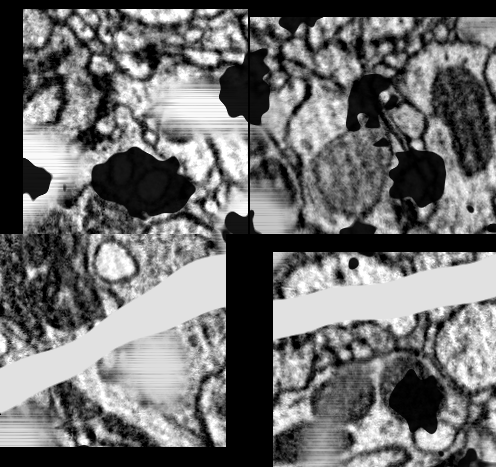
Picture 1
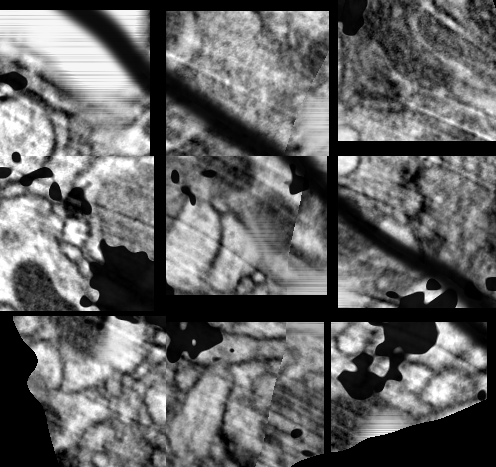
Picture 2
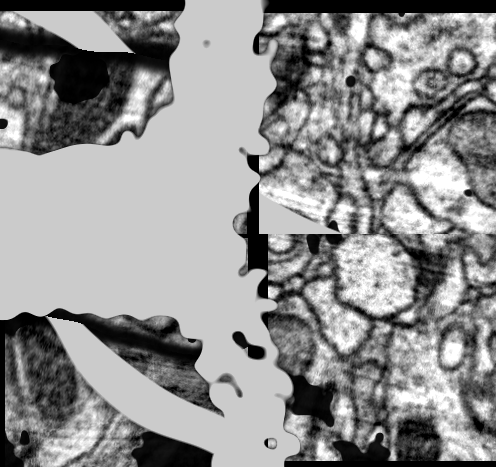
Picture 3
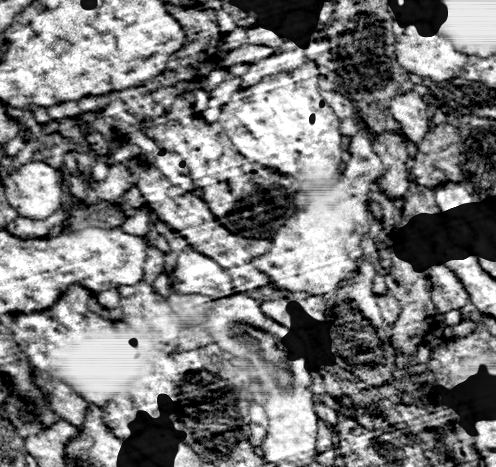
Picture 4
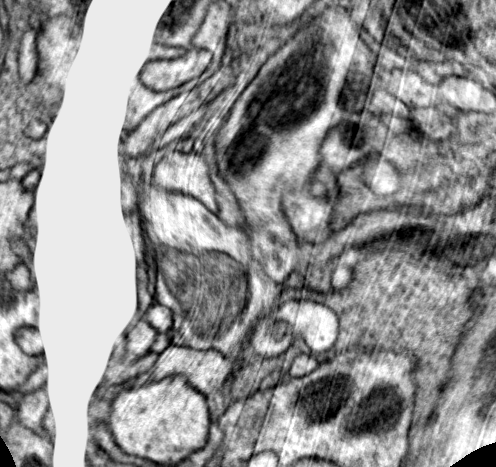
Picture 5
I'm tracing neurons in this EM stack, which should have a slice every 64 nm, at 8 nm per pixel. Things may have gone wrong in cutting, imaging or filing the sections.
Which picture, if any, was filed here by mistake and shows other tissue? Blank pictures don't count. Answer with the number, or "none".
4

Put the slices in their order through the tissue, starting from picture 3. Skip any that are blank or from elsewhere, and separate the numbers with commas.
3, 5, 2, 1

